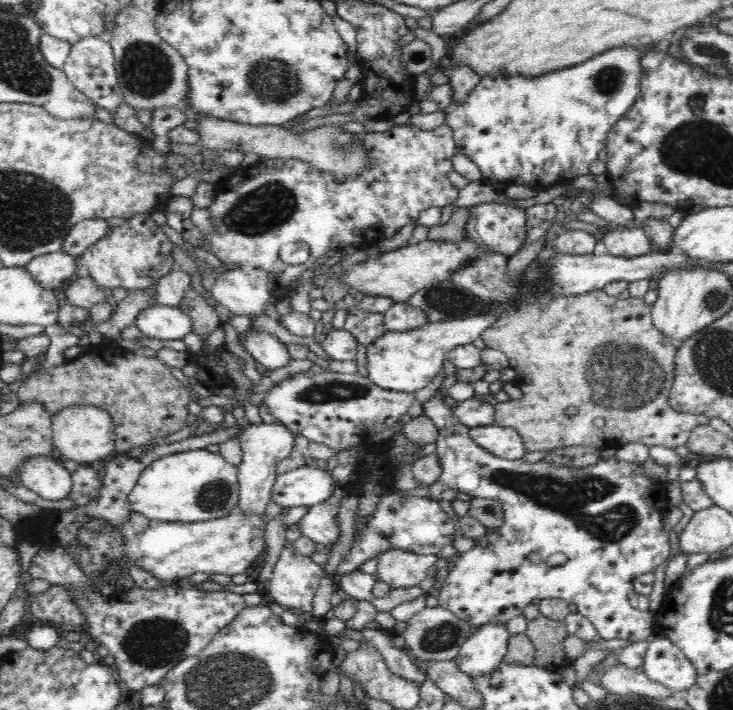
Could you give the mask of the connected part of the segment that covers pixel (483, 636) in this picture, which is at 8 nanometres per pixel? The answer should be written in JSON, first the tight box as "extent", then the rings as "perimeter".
{"extent":[453,624,511,681],"perimeter":[[[482,624],[464,642],[453,659],[458,670],[476,681],[482,675],[494,673],[506,657],[511,630],[505,624]]]}

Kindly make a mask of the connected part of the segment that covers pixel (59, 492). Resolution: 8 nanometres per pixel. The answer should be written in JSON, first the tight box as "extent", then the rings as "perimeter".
{"extent":[19,455,72,500],"perimeter":[[[44,455],[26,459],[19,466],[19,477],[20,484],[46,500],[64,500],[72,490],[71,472],[58,459]]]}

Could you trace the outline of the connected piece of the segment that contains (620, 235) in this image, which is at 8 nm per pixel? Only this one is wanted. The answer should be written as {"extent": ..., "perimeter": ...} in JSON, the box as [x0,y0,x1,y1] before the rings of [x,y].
{"extent":[601,226,653,258],"perimeter":[[[613,226],[603,238],[601,249],[611,255],[632,258],[653,250],[651,245],[652,240],[642,228],[626,229]]]}

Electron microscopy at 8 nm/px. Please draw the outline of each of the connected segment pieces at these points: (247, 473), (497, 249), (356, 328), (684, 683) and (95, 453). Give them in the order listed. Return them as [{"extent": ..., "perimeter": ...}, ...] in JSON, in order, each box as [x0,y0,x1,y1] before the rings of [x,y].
[{"extent":[237,423,295,514],"perimeter":[[[261,423],[250,425],[239,437],[242,461],[238,467],[239,499],[237,510],[242,514],[262,514],[271,500],[272,487],[278,475],[276,466],[286,458],[295,441],[294,434],[283,423]]]},{"extent":[465,204,527,254],"perimeter":[[[478,204],[470,207],[471,216],[465,227],[468,238],[484,245],[492,253],[516,254],[527,239],[524,208],[511,205]]]},{"extent":[344,310,387,347],"perimeter":[[[365,310],[354,314],[348,312],[344,328],[366,347],[387,331],[384,326],[384,313],[366,312]]]},{"extent":[642,631,699,691],"perimeter":[[[656,631],[648,638],[648,650],[642,668],[650,680],[673,691],[688,690],[696,684],[699,676],[685,654]]]},{"extent":[51,404,115,465],"perimeter":[[[75,404],[64,407],[51,415],[53,446],[58,457],[77,463],[97,465],[115,454],[115,426],[112,417],[104,409],[94,405]]]}]

